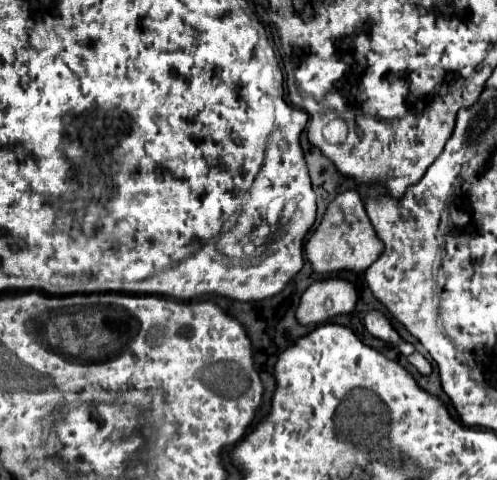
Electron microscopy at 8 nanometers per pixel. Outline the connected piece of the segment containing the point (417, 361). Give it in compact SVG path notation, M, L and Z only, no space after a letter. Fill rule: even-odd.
M413 353L413 355L409 355L409 363L421 373L421 375L429 375L431 373L431 363L421 355L421 353Z

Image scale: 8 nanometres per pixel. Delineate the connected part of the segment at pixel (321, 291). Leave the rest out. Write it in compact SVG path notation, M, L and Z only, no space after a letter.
M345 279L315 281L303 295L297 307L299 325L321 325L329 319L351 313L357 303L355 287Z

